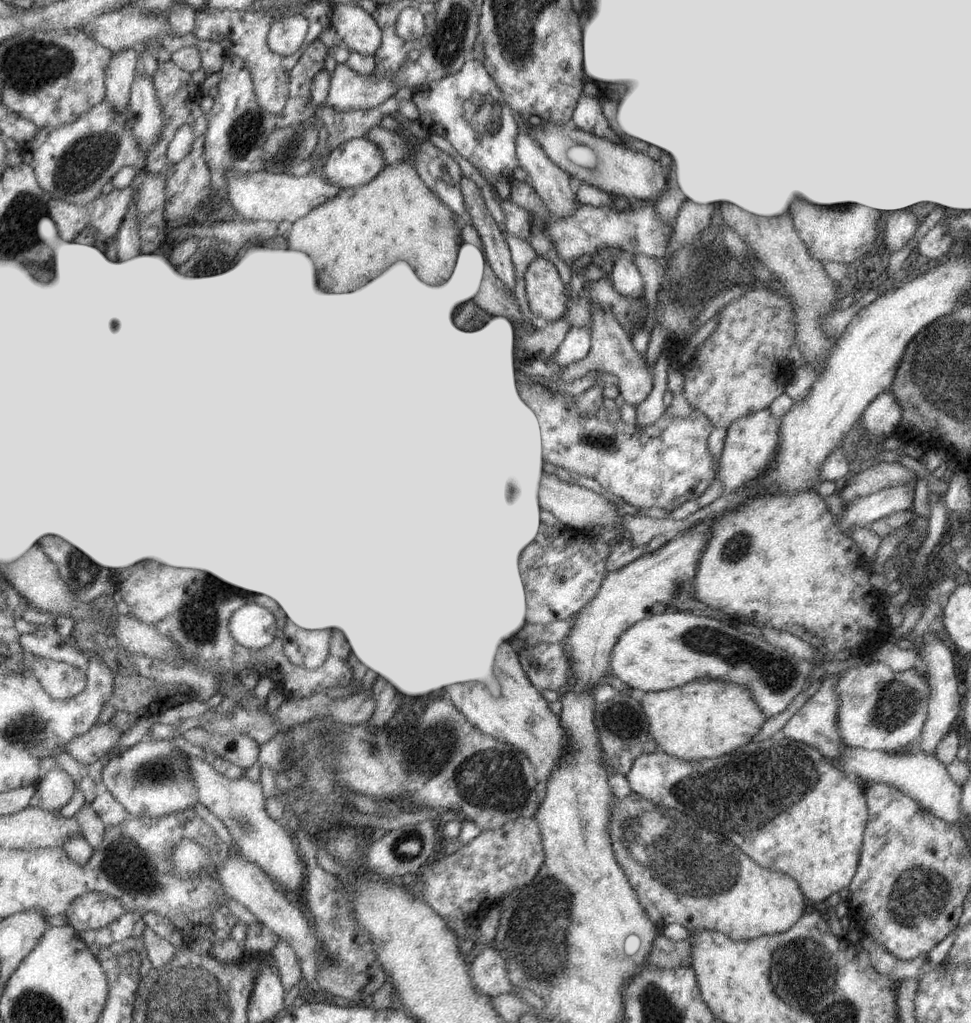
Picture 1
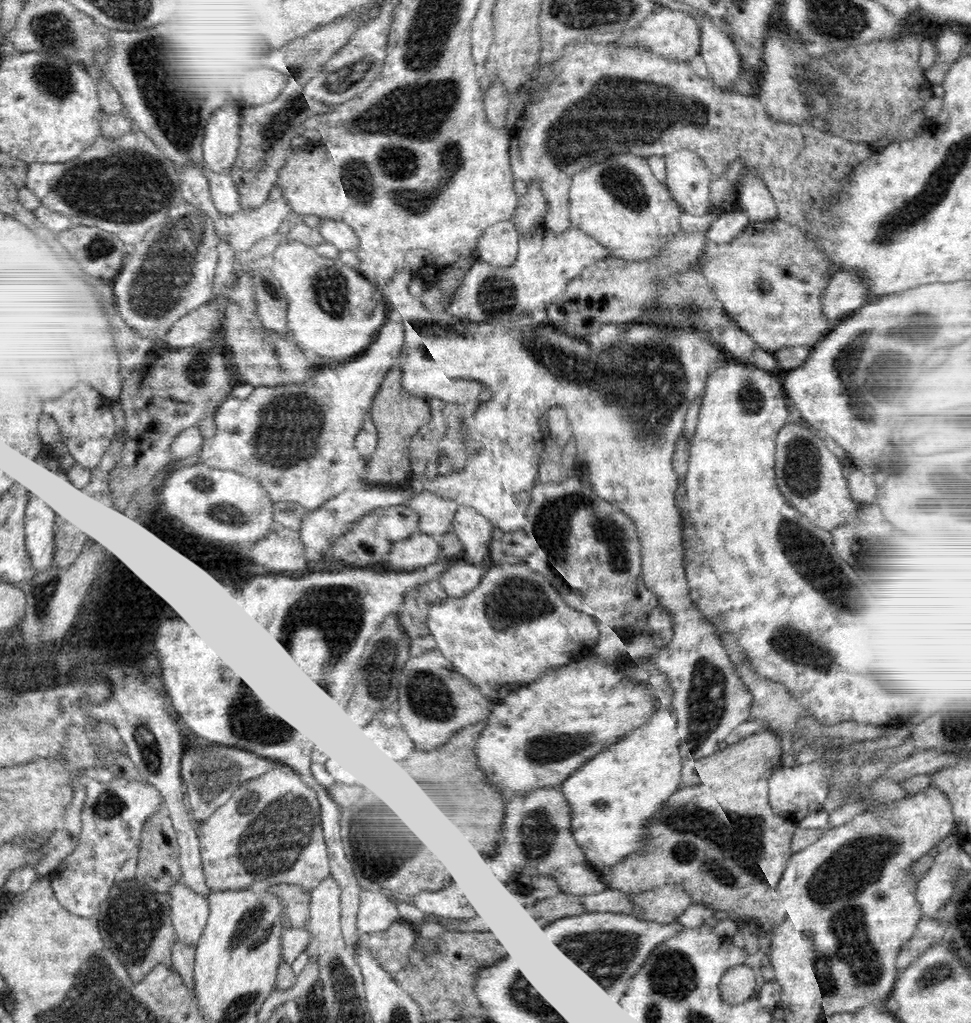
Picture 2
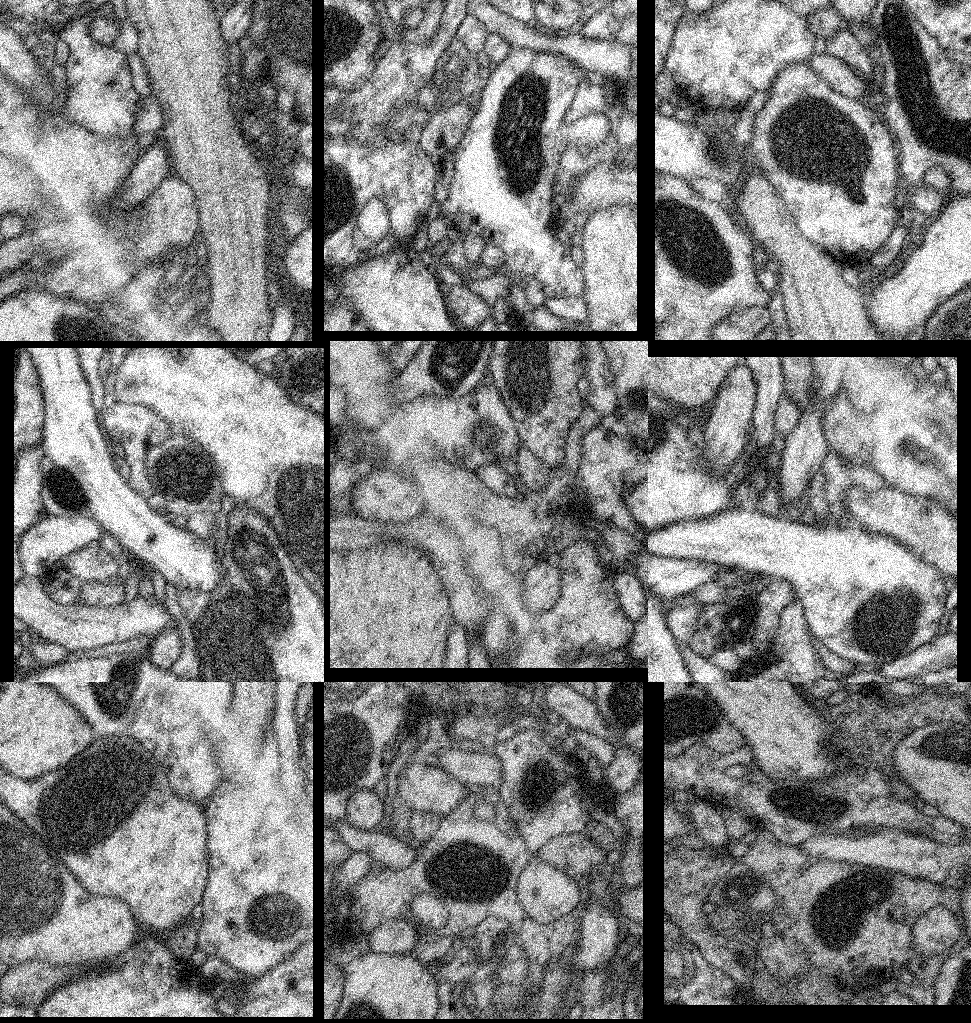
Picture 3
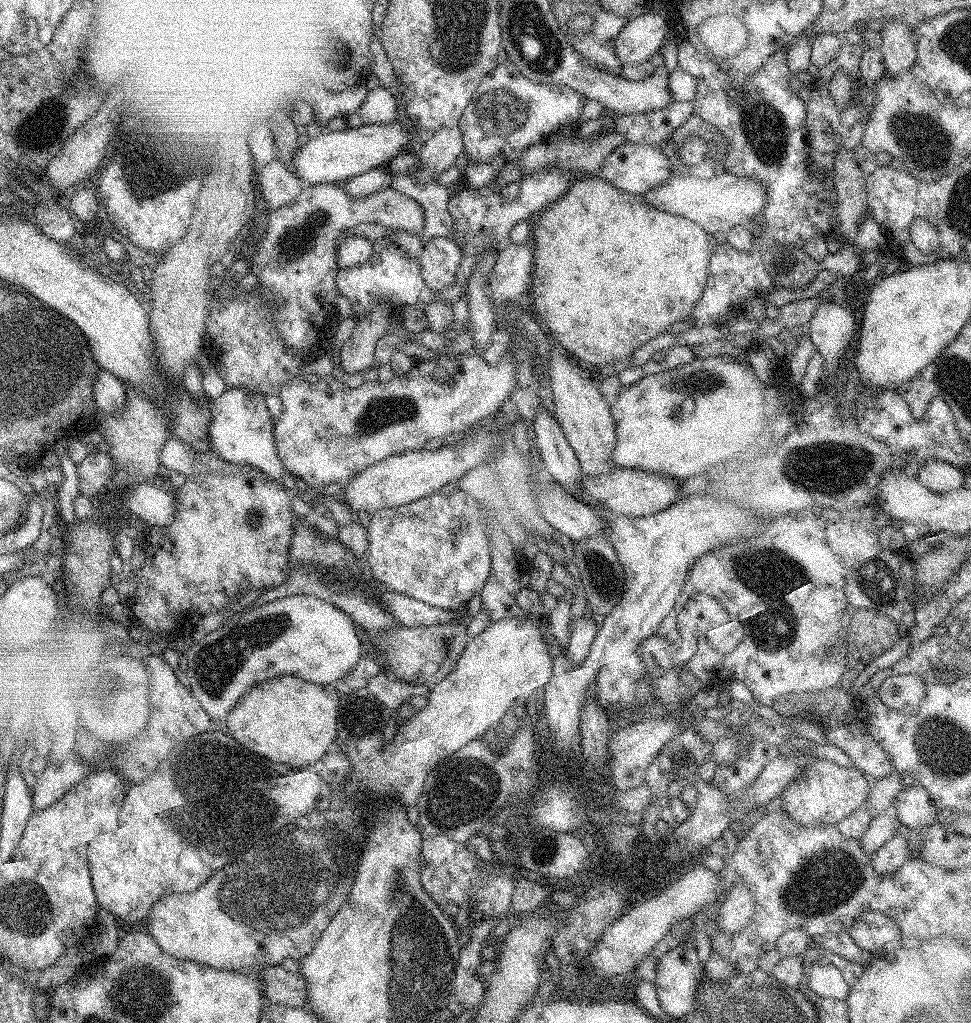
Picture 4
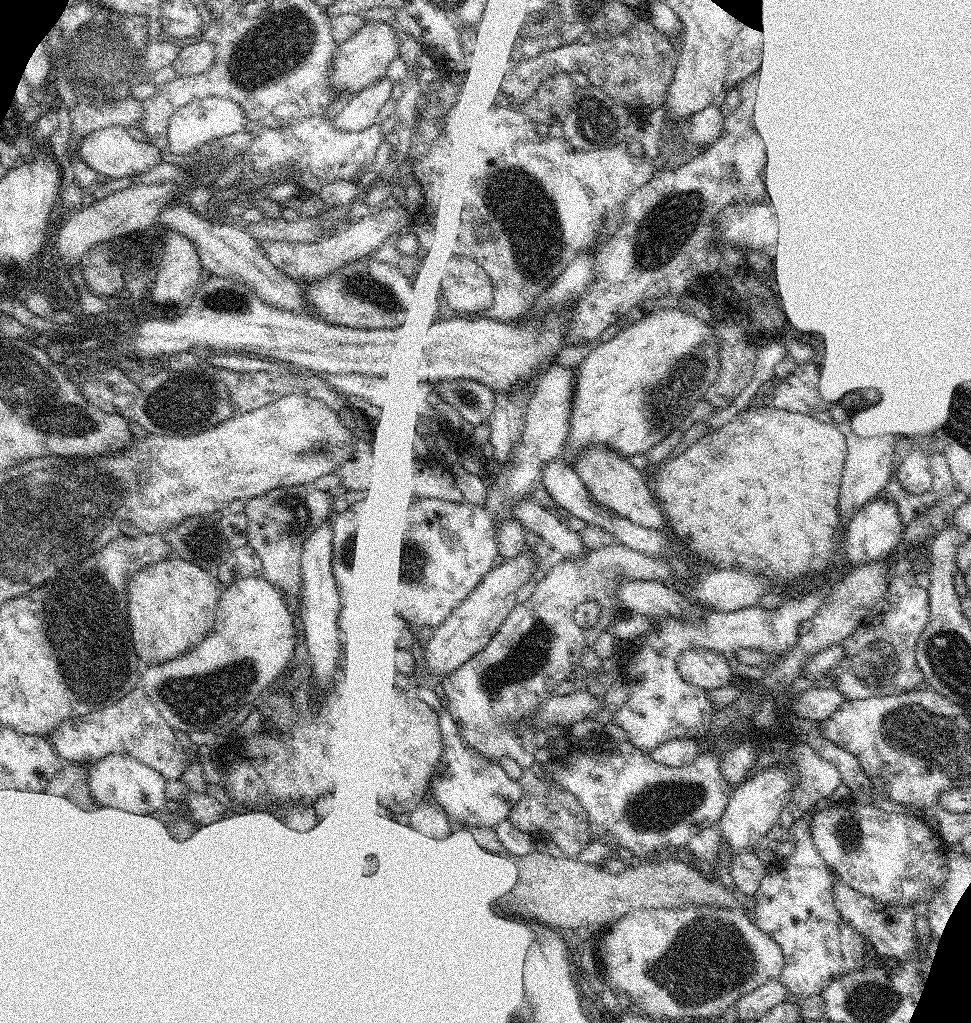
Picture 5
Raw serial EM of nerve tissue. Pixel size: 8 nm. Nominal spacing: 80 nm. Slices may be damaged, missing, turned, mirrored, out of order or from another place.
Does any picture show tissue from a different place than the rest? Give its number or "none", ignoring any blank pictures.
2

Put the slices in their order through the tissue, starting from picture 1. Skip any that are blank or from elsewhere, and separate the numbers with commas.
1, 4, 5, 3

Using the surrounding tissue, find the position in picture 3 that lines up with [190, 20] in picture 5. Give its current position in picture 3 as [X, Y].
[458, 959]

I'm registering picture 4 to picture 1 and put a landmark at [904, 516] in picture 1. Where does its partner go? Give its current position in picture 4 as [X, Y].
[99, 506]

